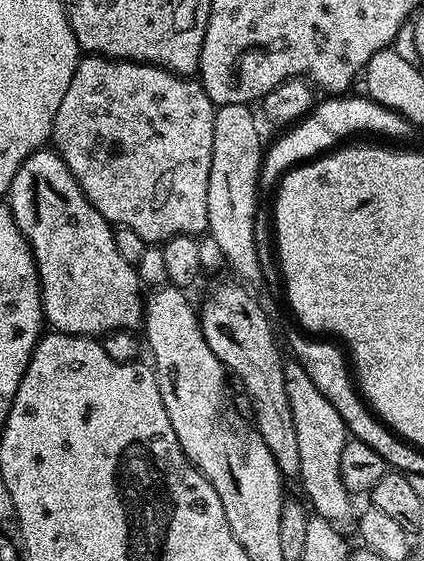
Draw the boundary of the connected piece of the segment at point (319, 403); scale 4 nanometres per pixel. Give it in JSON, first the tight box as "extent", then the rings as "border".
{"extent":[284,362,354,530],"border":[[[295,362],[285,363],[284,386],[288,395],[292,417],[294,418],[294,434],[298,434],[298,458],[300,459],[298,483],[304,487],[304,492],[308,495],[309,501],[307,500],[307,503],[310,505],[311,511],[315,515],[322,517],[322,519],[328,520],[336,528],[344,530],[344,527],[351,520],[353,523],[354,520],[354,512],[352,516],[352,500],[354,500],[354,496],[353,493],[346,490],[340,473],[342,450],[350,439],[348,427],[342,422],[338,410],[334,410],[334,406],[330,406],[330,402],[326,402],[326,398],[322,398],[322,394],[314,386],[314,382],[310,382],[310,374],[306,374],[306,370],[302,370],[300,364]]]}

